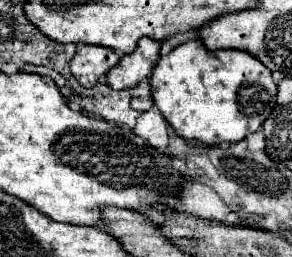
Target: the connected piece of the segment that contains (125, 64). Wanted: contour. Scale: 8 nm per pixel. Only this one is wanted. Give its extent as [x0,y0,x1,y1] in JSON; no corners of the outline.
[108,38,160,90]

